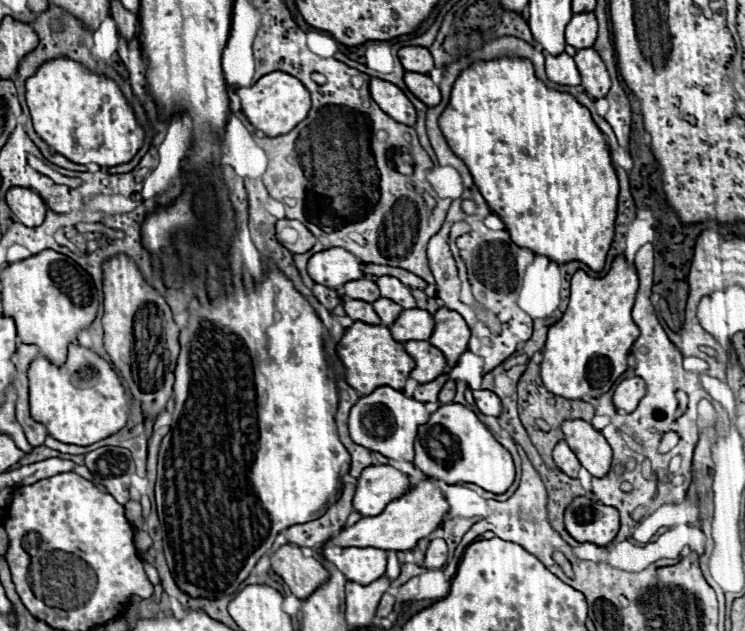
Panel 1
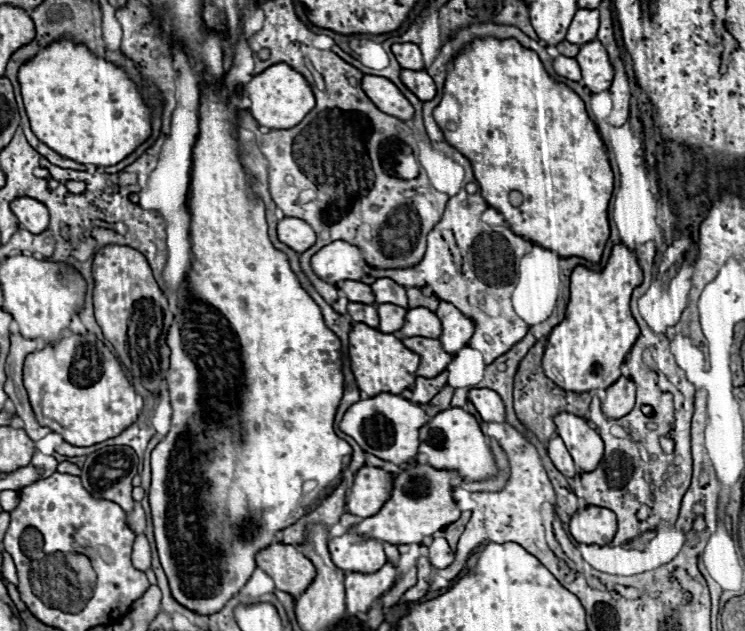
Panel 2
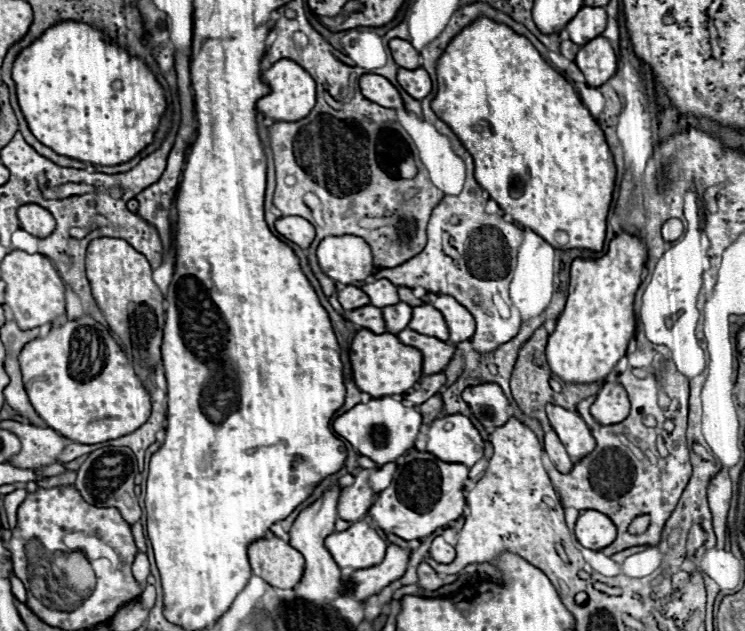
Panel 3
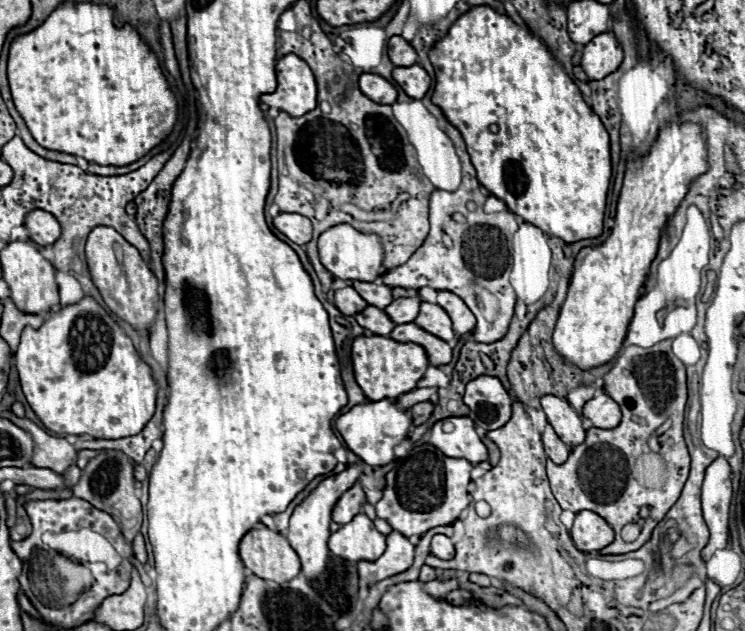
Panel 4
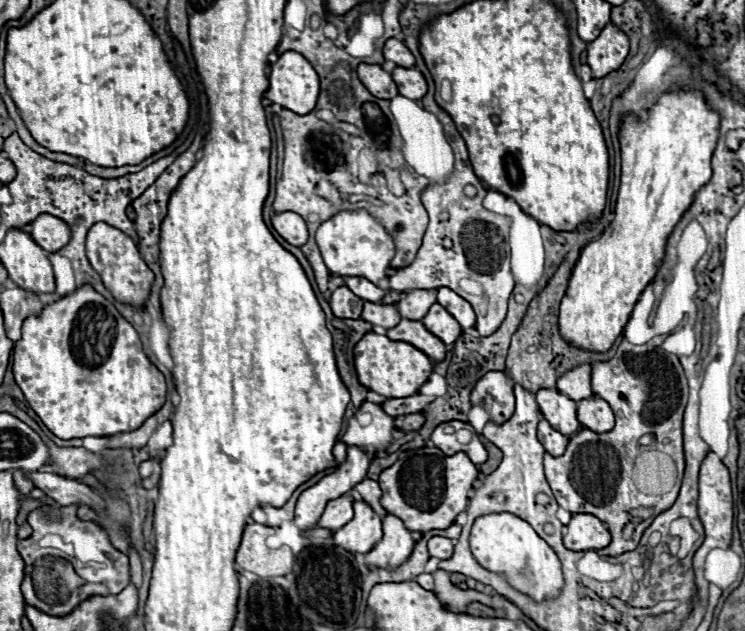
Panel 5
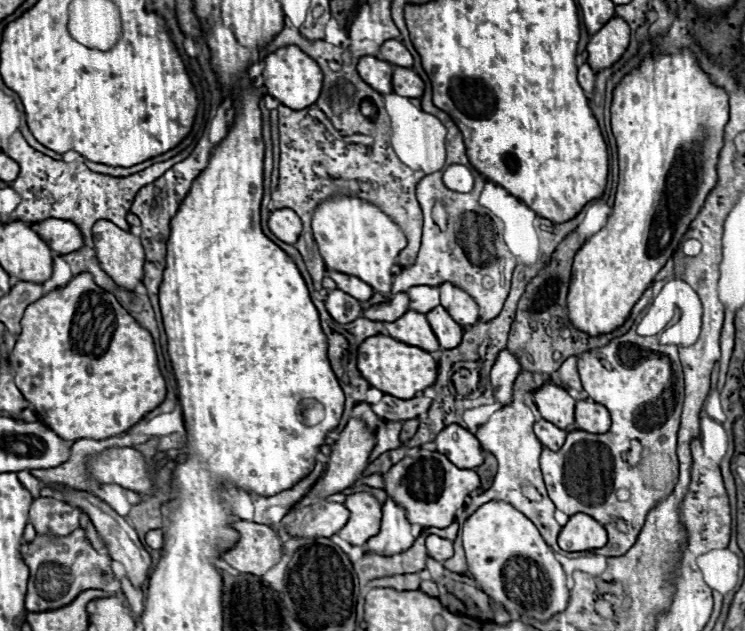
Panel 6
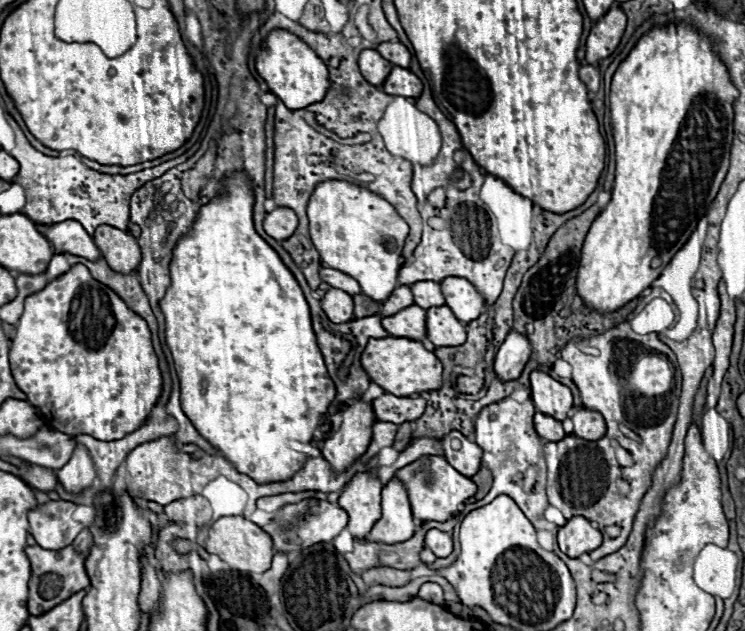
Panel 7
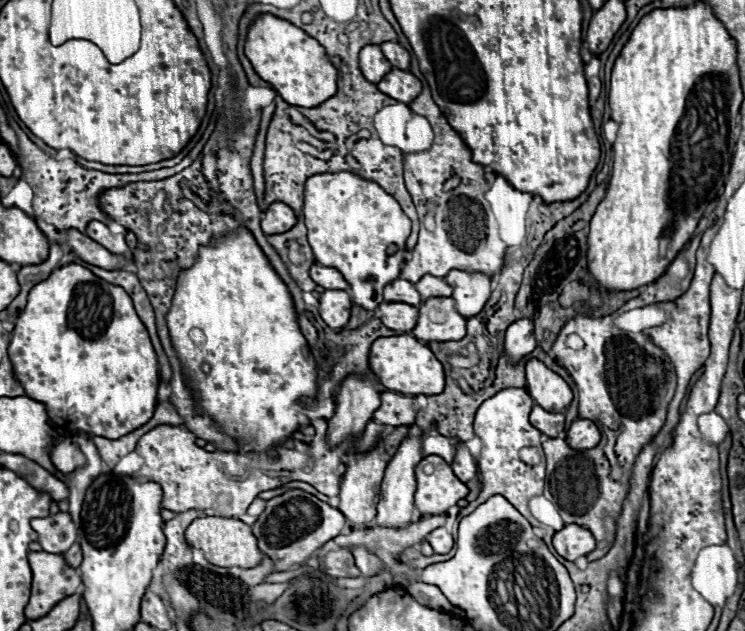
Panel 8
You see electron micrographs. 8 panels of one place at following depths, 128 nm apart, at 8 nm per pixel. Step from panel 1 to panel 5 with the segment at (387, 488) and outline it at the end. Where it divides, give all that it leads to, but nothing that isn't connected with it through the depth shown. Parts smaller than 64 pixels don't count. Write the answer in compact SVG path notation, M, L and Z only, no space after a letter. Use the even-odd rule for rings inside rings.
M350 494L330 500L322 518L320 518L320 526L330 528L330 530L338 530L344 524L348 524L352 520L352 504L354 504L354 500Z

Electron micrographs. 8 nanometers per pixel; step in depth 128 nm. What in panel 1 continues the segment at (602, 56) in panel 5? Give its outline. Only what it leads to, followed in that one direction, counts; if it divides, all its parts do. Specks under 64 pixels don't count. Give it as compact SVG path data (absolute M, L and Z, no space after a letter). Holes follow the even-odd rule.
M594 48L578 50L574 56L578 70L582 74L582 86L592 98L604 98L610 88L610 76L606 72L604 62L600 60Z

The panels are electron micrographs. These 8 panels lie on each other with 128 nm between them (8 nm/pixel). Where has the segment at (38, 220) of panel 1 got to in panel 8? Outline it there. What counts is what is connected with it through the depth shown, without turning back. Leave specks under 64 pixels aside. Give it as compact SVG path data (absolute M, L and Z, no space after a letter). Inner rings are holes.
M74 228L64 230L62 234L64 234L64 242L60 242L60 244L70 246L76 252L76 256L82 258L88 264L94 264L94 266L100 266L100 268L106 268L106 270L118 270L128 262L122 256L110 254L98 242L94 242L92 238L88 238L86 234L82 234L82 232L74 230Z

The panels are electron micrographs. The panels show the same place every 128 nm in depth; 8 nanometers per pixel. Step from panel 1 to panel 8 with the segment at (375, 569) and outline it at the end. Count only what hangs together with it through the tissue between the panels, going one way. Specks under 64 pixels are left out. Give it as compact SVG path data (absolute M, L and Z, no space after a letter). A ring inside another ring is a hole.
M374 446L370 452L354 454L348 452L350 460L346 464L346 474L340 484L340 512L352 526L368 526L376 518L376 504L380 500L380 482L384 476L386 462L378 456L378 448Z

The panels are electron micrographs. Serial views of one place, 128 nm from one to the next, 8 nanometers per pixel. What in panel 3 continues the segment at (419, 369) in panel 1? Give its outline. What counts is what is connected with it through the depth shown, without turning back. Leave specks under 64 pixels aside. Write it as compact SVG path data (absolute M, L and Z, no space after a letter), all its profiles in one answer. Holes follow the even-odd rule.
M404 328L402 332L398 332L398 338L402 344L408 344L412 348L420 348L422 358L424 358L424 362L422 362L424 374L442 372L454 356L454 346L450 346L450 344L446 344L434 336L418 334L410 328Z

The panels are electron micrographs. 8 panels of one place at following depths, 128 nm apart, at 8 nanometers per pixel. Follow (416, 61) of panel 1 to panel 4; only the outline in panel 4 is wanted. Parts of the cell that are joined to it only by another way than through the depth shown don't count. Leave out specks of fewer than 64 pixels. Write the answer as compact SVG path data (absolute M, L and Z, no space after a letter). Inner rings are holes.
M392 36L388 42L388 56L394 66L414 66L418 54L402 36Z

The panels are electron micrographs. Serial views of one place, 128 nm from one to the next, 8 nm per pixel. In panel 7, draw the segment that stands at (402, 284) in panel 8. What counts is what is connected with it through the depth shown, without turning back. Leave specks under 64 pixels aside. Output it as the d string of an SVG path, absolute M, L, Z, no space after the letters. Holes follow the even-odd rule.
M400 286L390 294L388 300L382 302L380 316L392 316L392 312L400 312L400 308L408 308L408 304L414 304L410 286Z

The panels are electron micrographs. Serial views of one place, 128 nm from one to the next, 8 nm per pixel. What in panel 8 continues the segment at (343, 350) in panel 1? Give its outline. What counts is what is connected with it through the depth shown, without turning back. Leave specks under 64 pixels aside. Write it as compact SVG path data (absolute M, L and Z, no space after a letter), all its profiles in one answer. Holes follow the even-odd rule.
M410 334L402 336L388 336L378 338L370 348L370 370L376 374L380 384L384 384L392 392L400 394L426 394L434 396L444 390L444 370L442 364L436 360L432 350L418 342Z

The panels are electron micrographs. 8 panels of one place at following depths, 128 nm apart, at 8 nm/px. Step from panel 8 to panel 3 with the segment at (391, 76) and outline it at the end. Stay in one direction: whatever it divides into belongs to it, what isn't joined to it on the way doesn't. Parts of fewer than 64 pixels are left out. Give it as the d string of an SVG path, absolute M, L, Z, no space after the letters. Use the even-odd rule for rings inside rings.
M400 68L398 82L416 100L422 100L432 92L432 80L430 80L428 72L424 72L424 68L416 68L416 70Z

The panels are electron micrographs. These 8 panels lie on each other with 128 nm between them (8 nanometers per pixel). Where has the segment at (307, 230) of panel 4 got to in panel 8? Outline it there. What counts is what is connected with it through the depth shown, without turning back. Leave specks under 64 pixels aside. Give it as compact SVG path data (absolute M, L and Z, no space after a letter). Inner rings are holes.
M274 202L272 206L268 206L268 210L264 212L264 218L262 218L262 230L268 236L288 232L294 224L296 224L294 210L282 202Z

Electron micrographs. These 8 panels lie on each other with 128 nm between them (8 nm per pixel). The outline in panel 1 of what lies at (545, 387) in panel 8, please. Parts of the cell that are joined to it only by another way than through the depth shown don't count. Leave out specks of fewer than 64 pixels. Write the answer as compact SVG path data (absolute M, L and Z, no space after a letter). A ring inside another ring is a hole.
M566 420L562 424L564 440L578 456L580 464L596 478L604 478L612 464L612 448L590 422Z

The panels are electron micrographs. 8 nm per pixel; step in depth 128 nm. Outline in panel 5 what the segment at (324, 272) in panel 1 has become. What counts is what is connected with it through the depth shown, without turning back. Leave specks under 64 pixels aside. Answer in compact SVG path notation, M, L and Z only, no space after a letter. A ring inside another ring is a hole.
M340 212L334 218L320 224L316 232L316 242L322 252L324 264L332 274L338 276L360 276L378 284L386 278L390 260L394 256L394 244L388 232L366 212Z

